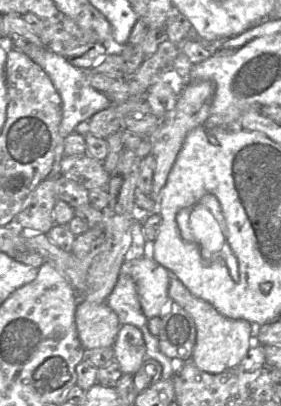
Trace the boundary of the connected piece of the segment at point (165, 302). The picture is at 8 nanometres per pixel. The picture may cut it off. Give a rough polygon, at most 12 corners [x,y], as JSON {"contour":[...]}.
{"contour":[[145,256],[125,261],[147,319],[162,318],[174,303],[171,273]]}

